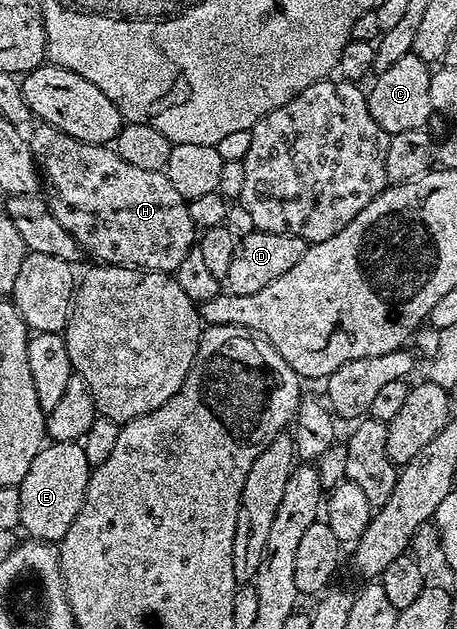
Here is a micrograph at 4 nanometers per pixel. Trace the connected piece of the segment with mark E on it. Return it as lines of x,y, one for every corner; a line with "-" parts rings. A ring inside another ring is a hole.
45,443
34,462
30,462
30,470
26,470
26,478
22,478
18,486
22,498
20,528
28,531
27,535
34,540
61,540
66,530
70,530
74,518
78,518
78,510
82,510
89,471
83,443

